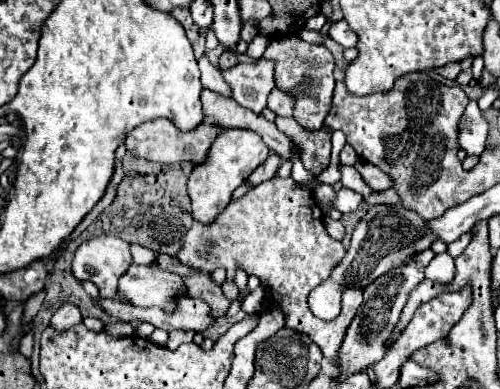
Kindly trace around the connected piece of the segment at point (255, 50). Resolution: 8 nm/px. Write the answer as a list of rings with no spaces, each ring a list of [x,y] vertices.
[[[257,35],[251,43],[249,43],[249,49],[247,49],[247,55],[253,57],[253,59],[259,59],[263,55],[263,49],[269,45],[271,37],[263,37],[263,35]]]

